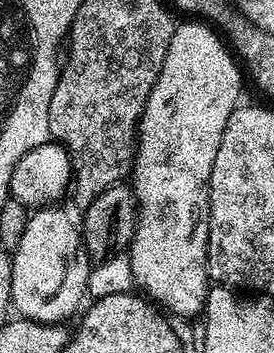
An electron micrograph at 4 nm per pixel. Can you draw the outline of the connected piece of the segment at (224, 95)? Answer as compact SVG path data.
M180 22L169 41L161 73L139 118L135 157L129 172L129 187L134 192L137 208L135 230L129 238L129 260L134 286L148 300L154 301L160 308L163 306L162 310L169 311L167 313L172 316L190 320L202 316L207 306L207 234L211 216L209 181L213 173L213 161L217 161L217 149L221 149L225 125L241 103L241 67L228 44L206 22L183 22L187 23Z

